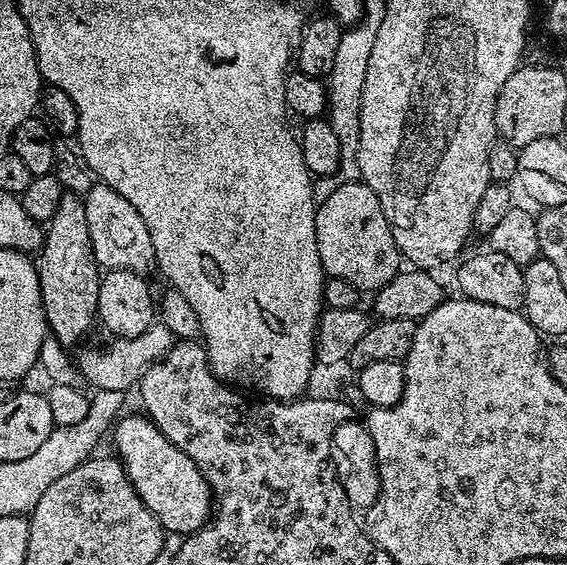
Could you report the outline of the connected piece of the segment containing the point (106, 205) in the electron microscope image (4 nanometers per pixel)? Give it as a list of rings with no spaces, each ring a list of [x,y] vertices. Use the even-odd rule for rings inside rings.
[[[97,183],[94,186],[89,194],[84,194],[83,200],[87,211],[87,228],[91,231],[91,247],[97,257],[98,266],[105,271],[130,269],[133,273],[148,274],[148,269],[152,270],[155,262],[151,235],[147,231],[147,223],[143,223],[143,215],[139,215],[139,211],[135,211],[135,207],[131,207],[131,203],[127,203],[127,199],[123,199],[123,195],[119,195],[119,191],[115,191],[110,185]]]

